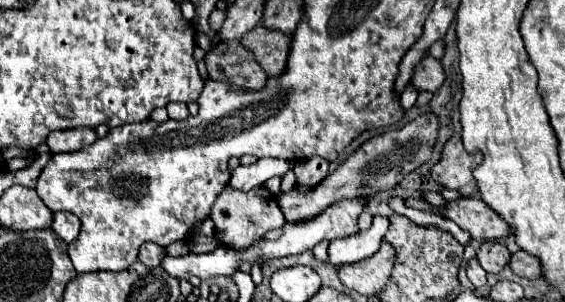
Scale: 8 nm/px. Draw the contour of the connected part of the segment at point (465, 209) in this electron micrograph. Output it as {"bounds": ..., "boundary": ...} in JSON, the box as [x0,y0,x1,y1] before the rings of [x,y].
{"bounds":[405,197,509,241],"boundary":[[[409,197],[405,199],[407,207],[419,209],[419,211],[435,211],[441,217],[447,217],[455,221],[463,231],[471,235],[471,239],[477,241],[491,241],[491,239],[503,239],[509,235],[507,223],[493,213],[489,205],[485,205],[479,197],[459,197],[455,201],[447,201],[447,205],[431,207],[423,199]]]}

